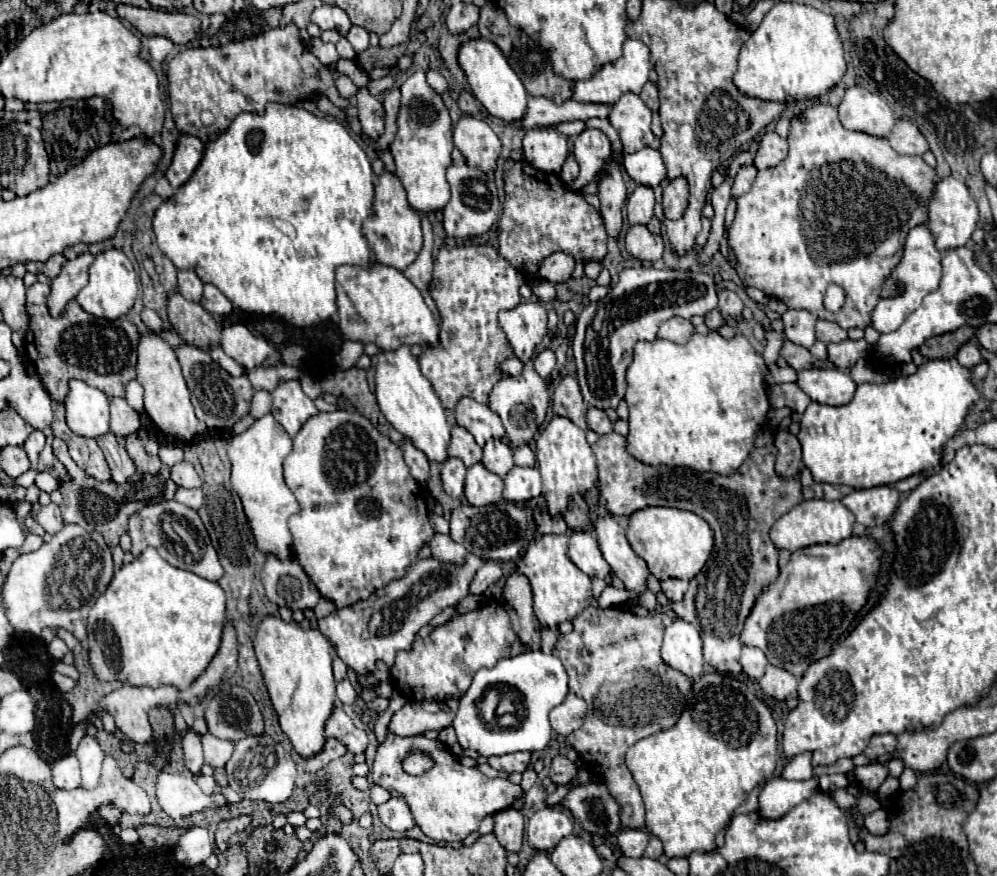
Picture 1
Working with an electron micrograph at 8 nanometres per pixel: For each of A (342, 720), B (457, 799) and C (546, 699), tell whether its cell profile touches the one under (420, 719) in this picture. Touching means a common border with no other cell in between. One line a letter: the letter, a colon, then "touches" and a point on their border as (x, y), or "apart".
A: apart
B: touches (401, 736)
C: touches (455, 712)

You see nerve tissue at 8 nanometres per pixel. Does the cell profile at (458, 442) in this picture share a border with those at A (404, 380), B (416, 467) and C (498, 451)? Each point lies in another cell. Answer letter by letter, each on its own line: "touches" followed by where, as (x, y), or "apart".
A: touches (449, 441)
B: apart
C: touches (482, 454)

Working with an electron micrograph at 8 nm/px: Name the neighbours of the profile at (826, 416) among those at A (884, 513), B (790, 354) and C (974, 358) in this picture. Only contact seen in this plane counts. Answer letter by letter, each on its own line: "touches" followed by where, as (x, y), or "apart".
A: touches (872, 487)
B: apart
C: touches (961, 364)

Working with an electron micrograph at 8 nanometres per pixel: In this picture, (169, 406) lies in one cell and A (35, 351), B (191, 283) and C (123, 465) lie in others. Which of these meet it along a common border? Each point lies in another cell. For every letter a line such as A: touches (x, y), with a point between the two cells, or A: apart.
A: touches (136, 357)
B: apart
C: apart

